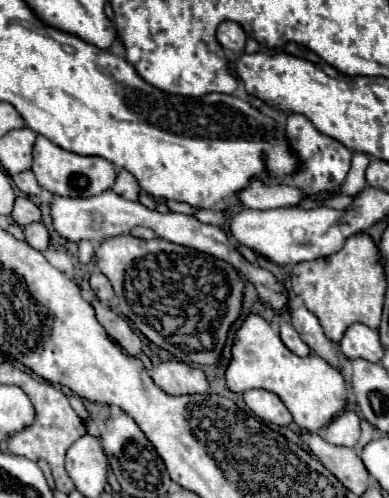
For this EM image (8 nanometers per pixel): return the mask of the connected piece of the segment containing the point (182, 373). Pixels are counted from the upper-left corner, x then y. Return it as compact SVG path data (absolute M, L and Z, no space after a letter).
M181 361L159 363L151 371L153 381L169 395L189 395L189 393L207 393L209 383L201 369L191 367Z

